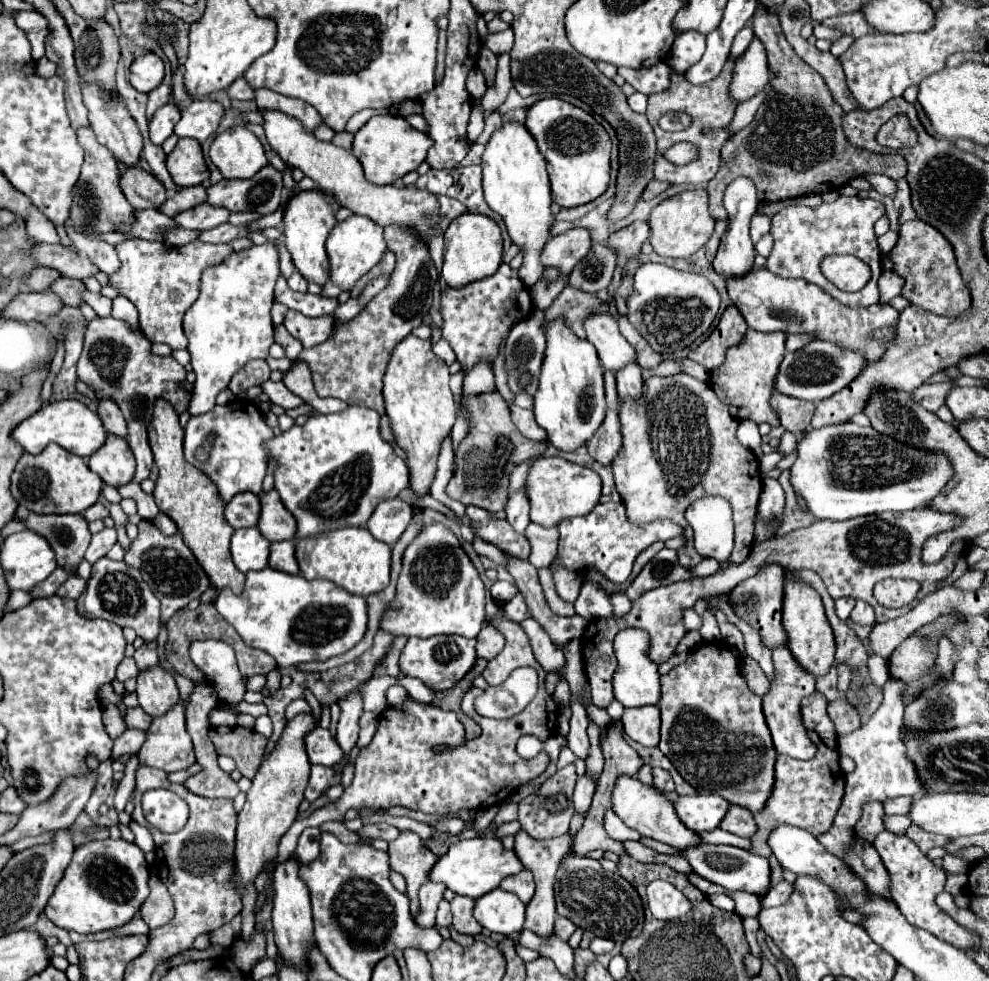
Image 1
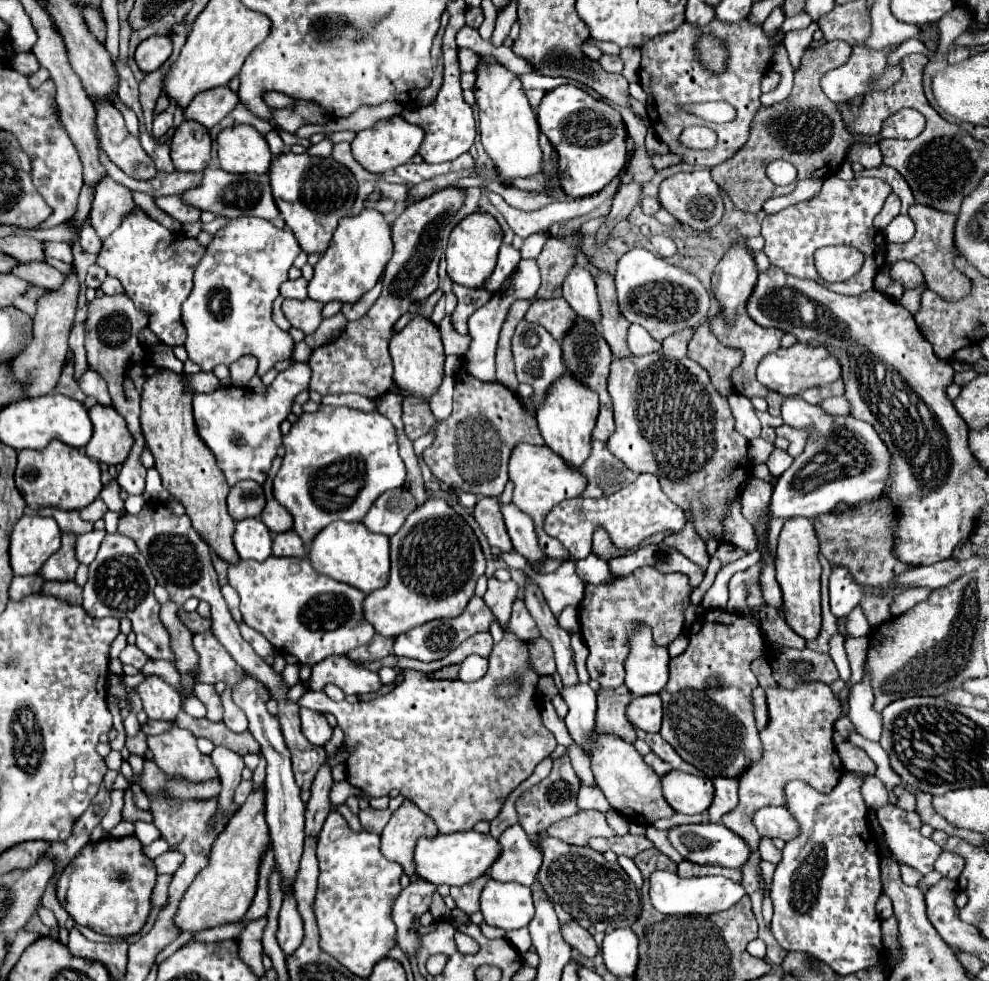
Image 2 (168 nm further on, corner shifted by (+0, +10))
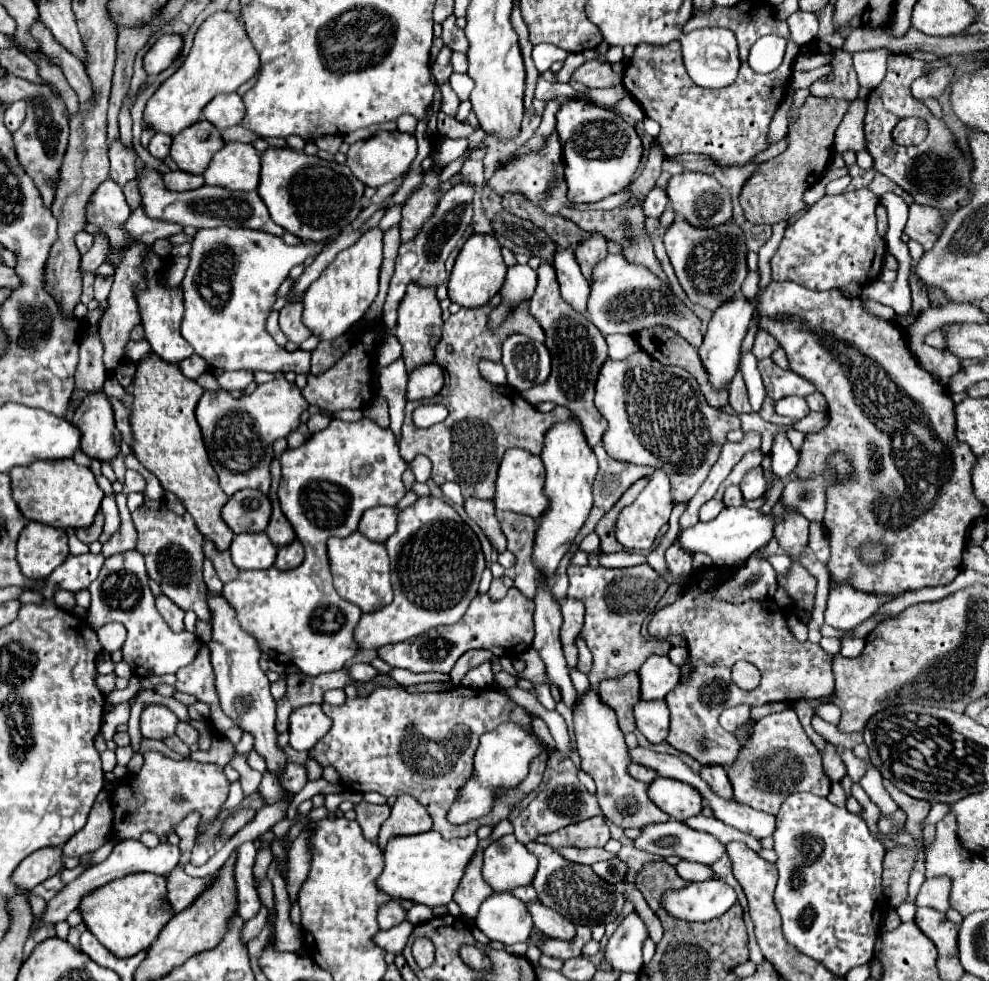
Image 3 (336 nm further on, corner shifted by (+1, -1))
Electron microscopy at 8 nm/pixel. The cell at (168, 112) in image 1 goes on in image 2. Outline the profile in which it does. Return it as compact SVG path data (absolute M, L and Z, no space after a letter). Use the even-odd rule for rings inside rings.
M168 109L168 111L160 113L160 115L156 115L156 117L154 117L154 131L152 131L152 135L154 135L156 139L164 137L164 135L170 131L170 127L172 127L172 121L174 121L172 109Z

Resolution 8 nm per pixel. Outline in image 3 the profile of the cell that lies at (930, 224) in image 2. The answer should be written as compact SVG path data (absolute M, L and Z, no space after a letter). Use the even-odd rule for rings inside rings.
M921 204L909 206L909 220L905 224L905 234L911 240L919 242L925 248L925 252L933 248L943 228L945 228L945 220L937 208L921 206Z

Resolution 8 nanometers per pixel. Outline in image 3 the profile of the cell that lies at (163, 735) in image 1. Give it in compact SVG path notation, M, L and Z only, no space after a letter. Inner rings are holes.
M145 752L145 764L137 776L123 778L113 792L113 838L115 842L137 838L143 832L155 832L161 842L165 834L173 832L173 826L185 818L187 812L199 810L205 820L201 820L199 832L205 832L229 794L229 780L223 768L217 764L203 762L175 762L161 752Z

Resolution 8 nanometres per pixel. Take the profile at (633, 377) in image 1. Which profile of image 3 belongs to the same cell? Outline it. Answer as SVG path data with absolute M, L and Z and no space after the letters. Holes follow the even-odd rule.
M593 232L591 238L583 240L577 248L575 248L575 258L581 266L581 272L585 274L587 282L593 284L593 266L597 266L597 262L603 262L607 254L607 240L599 234L599 232Z

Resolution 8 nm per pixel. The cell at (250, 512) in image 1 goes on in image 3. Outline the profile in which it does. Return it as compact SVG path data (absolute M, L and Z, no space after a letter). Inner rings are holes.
M239 490L223 508L223 520L235 534L263 532L269 524L271 502L259 490Z

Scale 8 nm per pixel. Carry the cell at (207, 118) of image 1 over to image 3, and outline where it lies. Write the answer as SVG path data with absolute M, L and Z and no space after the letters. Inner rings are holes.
M221 94L215 96L205 108L203 108L203 118L213 122L219 130L225 130L229 126L235 126L243 120L245 116L245 106L239 94Z

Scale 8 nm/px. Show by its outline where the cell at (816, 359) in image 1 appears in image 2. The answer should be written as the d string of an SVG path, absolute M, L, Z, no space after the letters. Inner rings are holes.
M800 343L792 345L790 349L778 349L774 353L768 353L766 359L758 365L758 381L784 397L800 395L802 391L818 385L828 385L832 381L840 379L840 363L836 357L832 357L826 349L820 347L802 347Z

